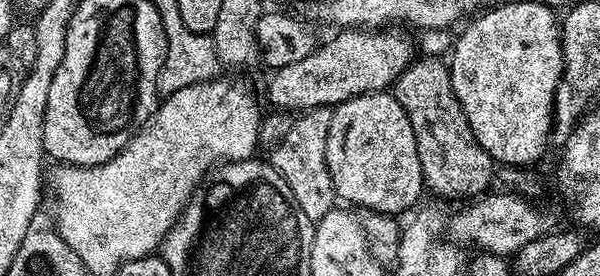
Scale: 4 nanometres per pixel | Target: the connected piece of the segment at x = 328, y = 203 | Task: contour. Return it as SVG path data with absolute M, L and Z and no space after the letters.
M333 108L307 109L290 121L291 130L278 145L271 148L268 160L279 175L288 183L292 195L296 195L296 203L300 203L300 211L308 215L308 219L318 222L336 208L336 194L332 175L328 171L328 127L332 127Z

